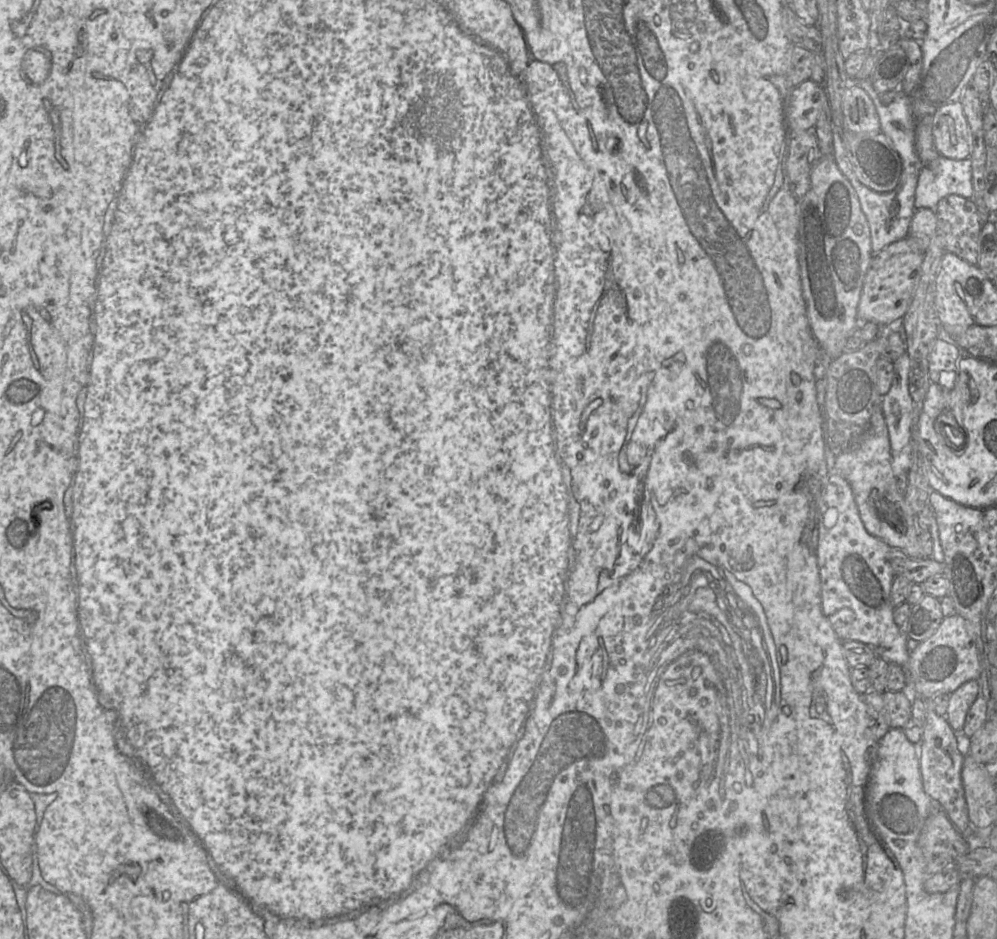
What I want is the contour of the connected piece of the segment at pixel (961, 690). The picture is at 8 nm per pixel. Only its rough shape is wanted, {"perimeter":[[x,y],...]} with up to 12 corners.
{"perimeter":[[978,680],[950,694],[945,718],[963,731],[967,712],[978,696]]}

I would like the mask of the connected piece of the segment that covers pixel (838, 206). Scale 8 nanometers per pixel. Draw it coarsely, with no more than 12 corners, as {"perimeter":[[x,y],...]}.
{"perimeter":[[821,156],[797,200],[821,357],[844,353],[874,255],[857,194]]}

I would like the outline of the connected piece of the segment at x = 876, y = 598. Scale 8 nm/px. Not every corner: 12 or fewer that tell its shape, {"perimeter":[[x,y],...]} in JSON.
{"perimeter":[[824,481],[823,614],[840,640],[904,668],[895,548],[866,531],[850,485]]}

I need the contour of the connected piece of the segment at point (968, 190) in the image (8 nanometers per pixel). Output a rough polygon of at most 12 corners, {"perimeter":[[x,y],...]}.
{"perimeter":[[971,159],[922,165],[915,210],[973,195]]}

